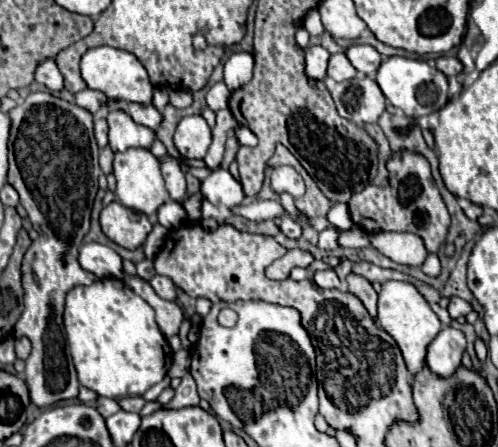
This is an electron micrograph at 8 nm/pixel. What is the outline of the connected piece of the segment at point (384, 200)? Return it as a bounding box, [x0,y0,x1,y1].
[348,152,450,254]

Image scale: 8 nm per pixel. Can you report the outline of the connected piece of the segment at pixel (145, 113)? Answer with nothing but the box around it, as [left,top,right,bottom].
[106,100,162,130]

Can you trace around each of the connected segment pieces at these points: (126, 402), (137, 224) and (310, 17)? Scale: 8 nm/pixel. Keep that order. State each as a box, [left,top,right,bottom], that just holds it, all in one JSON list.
[[118,396,146,412],[100,202,152,250],[304,8,324,36]]

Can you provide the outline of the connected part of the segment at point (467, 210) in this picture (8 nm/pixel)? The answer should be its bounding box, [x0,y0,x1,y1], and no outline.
[458,200,482,220]

